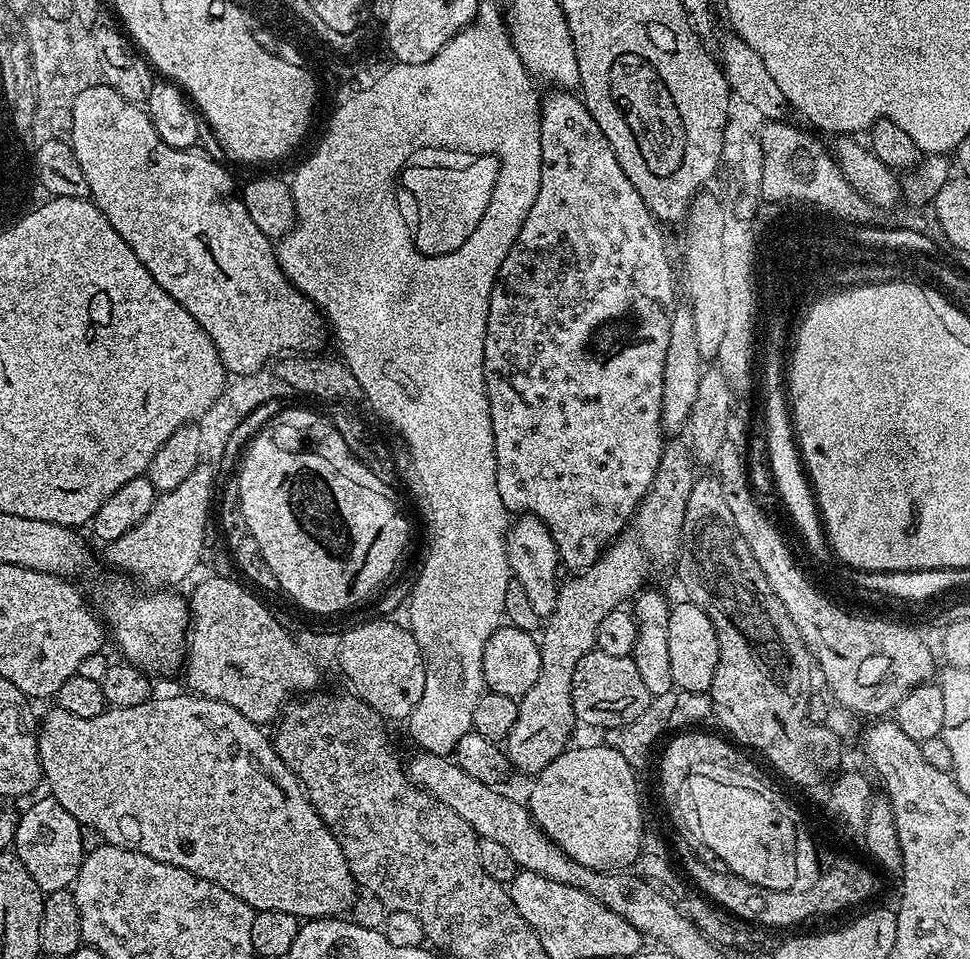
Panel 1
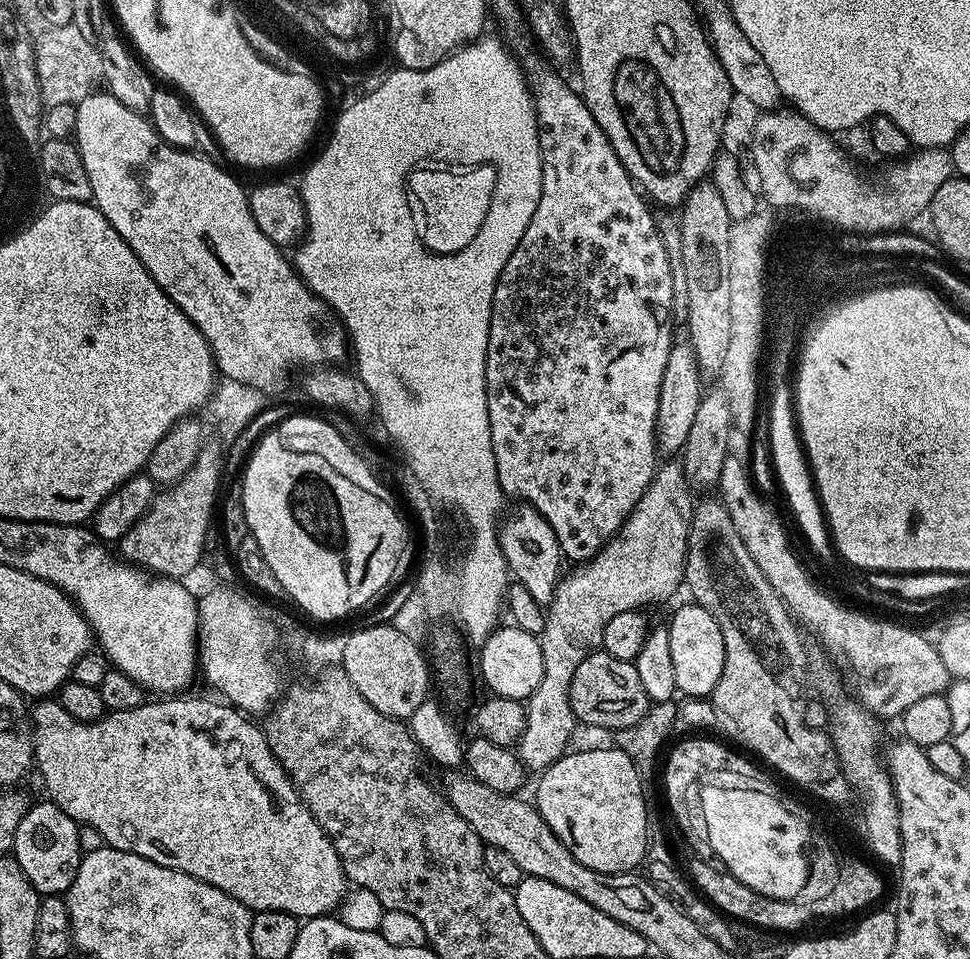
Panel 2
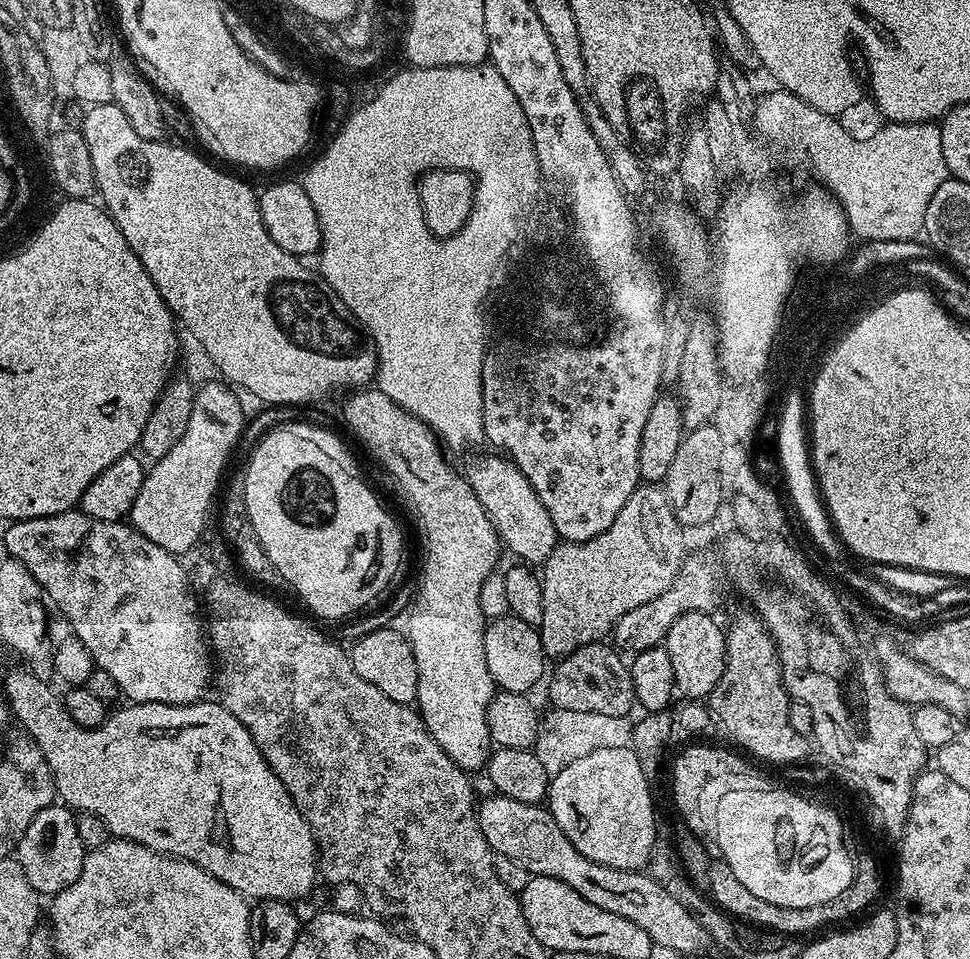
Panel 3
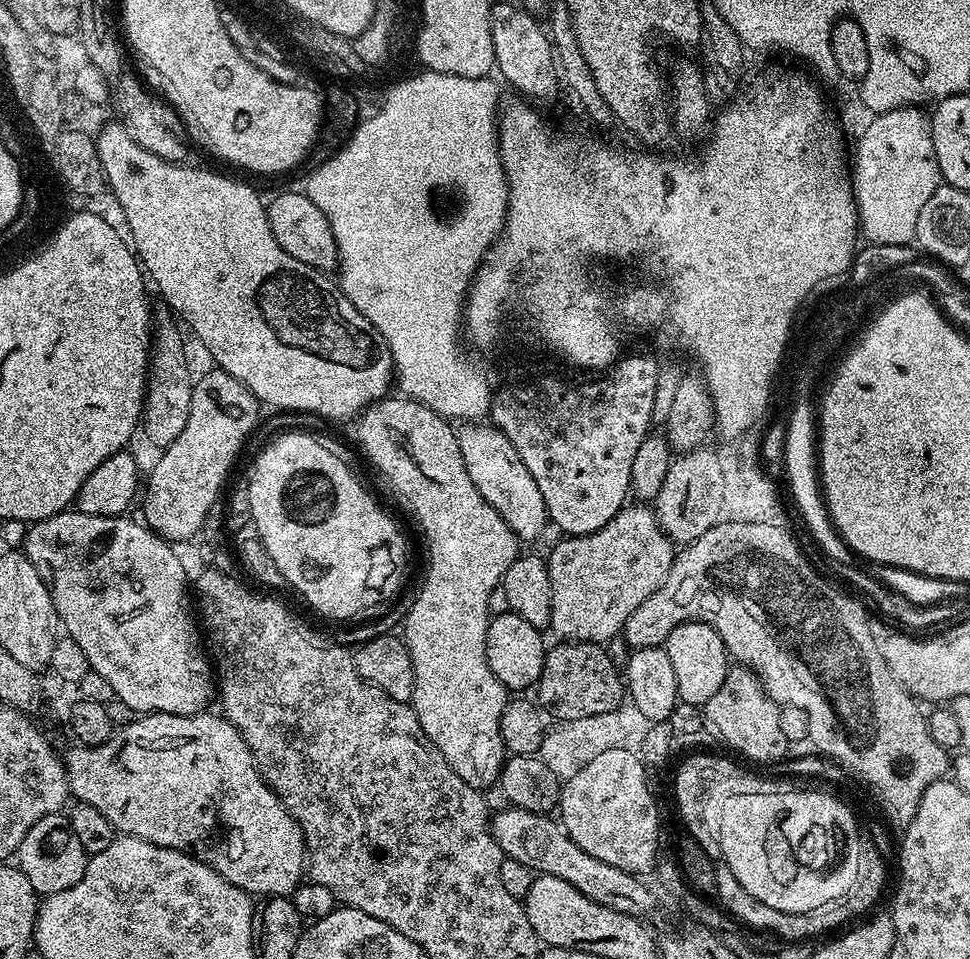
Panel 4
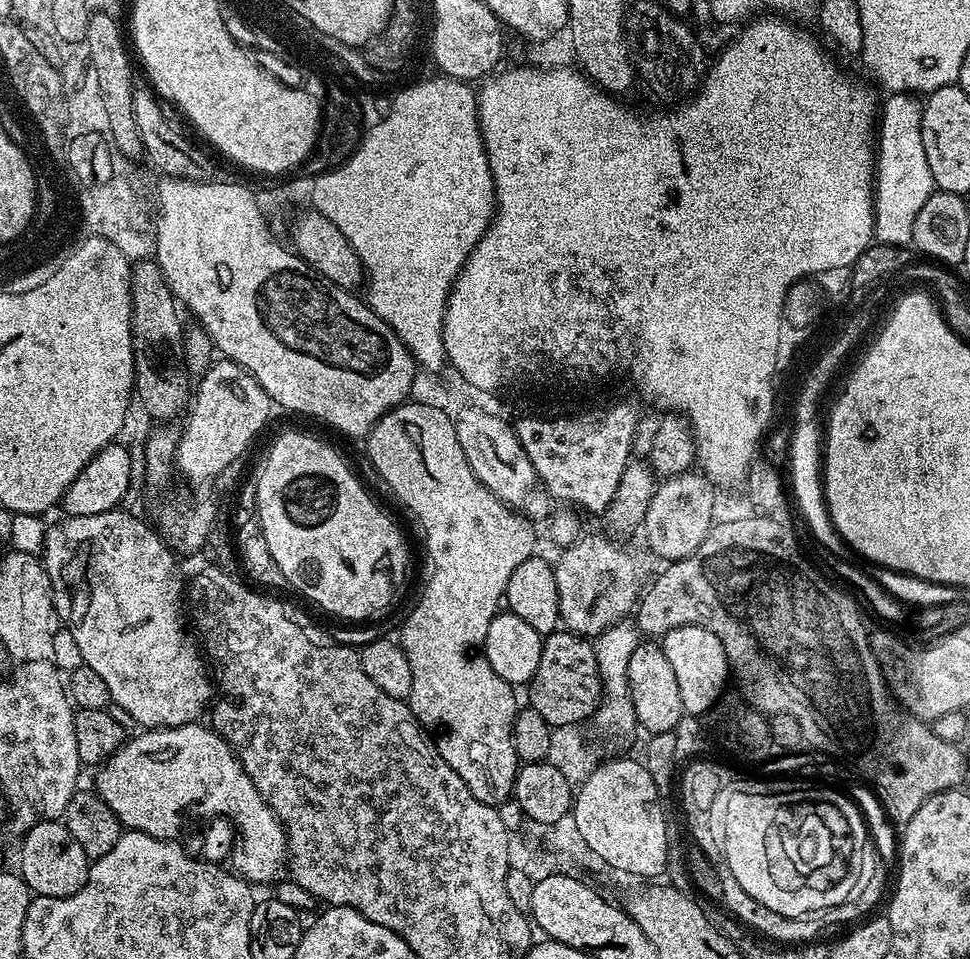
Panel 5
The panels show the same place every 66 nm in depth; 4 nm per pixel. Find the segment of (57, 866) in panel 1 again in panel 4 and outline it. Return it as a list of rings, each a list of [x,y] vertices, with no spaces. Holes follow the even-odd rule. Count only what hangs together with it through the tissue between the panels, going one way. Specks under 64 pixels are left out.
[[[67,815],[47,816],[34,822],[34,826],[30,826],[30,834],[22,838],[18,866],[26,874],[30,886],[34,886],[34,890],[41,897],[53,896],[62,890],[70,890],[70,886],[74,886],[82,878],[88,865],[89,854],[82,846],[82,842],[78,842],[69,824]]]

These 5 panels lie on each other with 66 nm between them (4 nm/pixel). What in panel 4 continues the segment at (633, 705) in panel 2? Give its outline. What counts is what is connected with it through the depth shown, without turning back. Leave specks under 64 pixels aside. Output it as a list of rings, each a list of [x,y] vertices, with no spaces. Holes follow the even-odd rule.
[[[556,642],[544,653],[542,674],[534,692],[540,695],[539,703],[549,713],[552,711],[557,721],[606,714],[616,710],[626,700],[626,684],[621,669],[619,672],[615,663],[617,661],[601,645]]]

